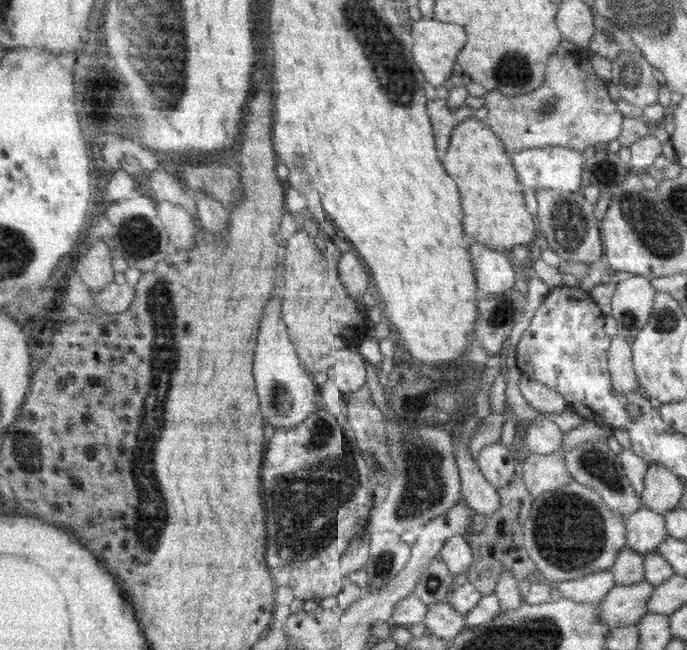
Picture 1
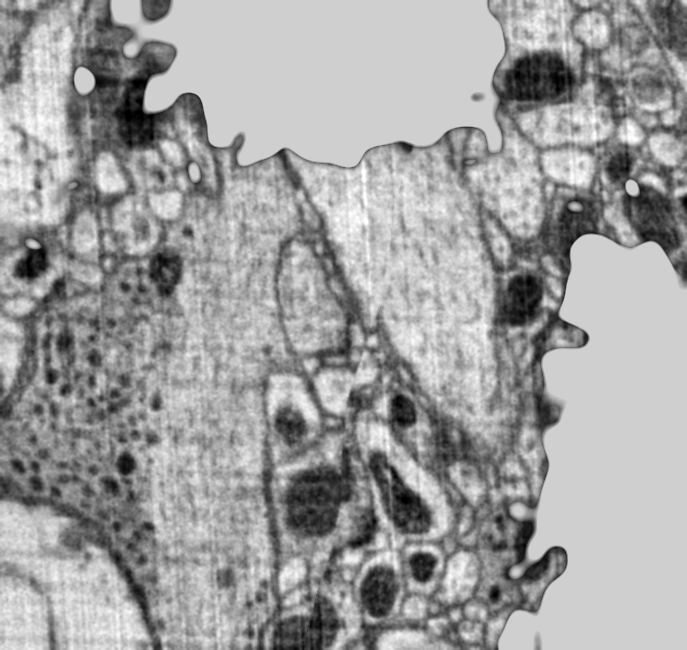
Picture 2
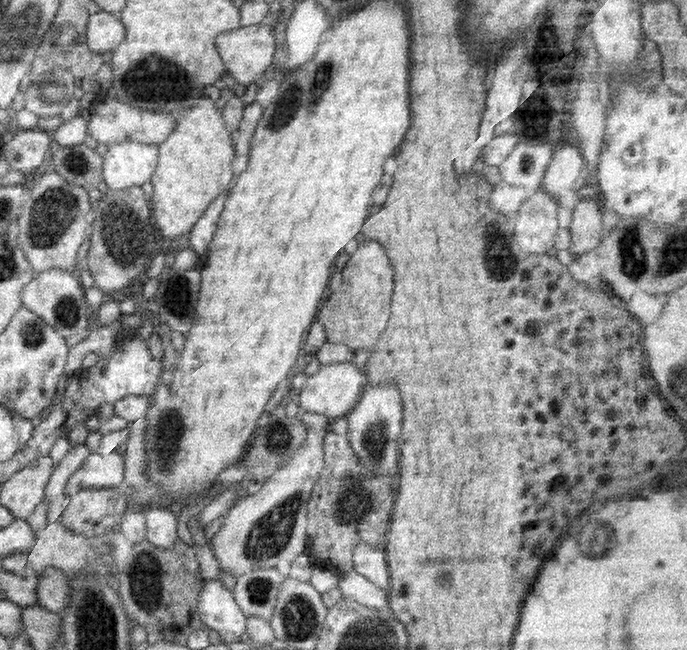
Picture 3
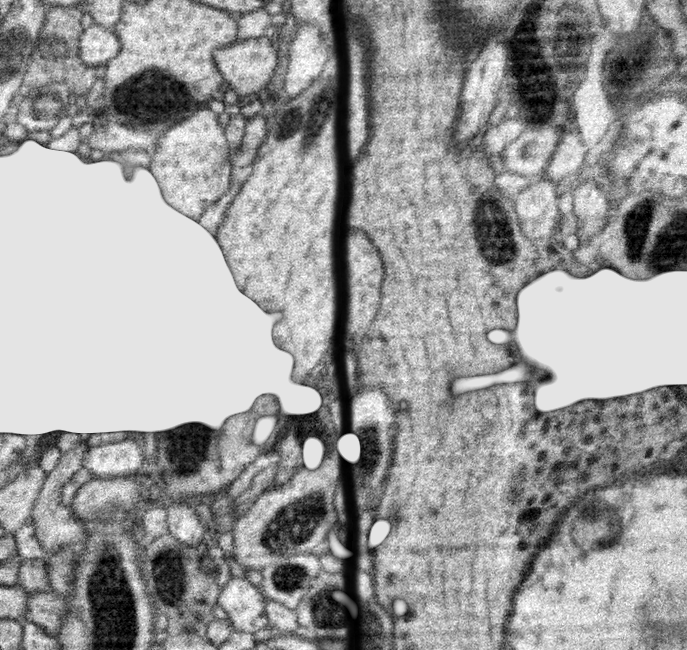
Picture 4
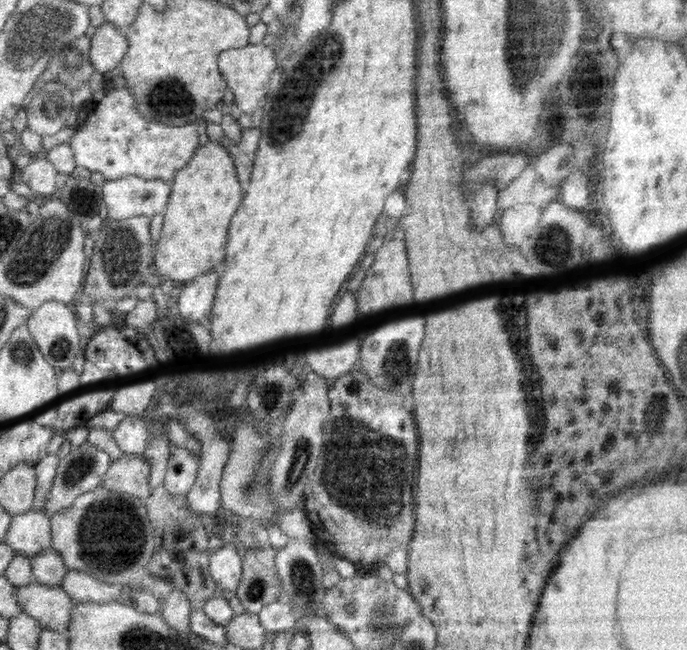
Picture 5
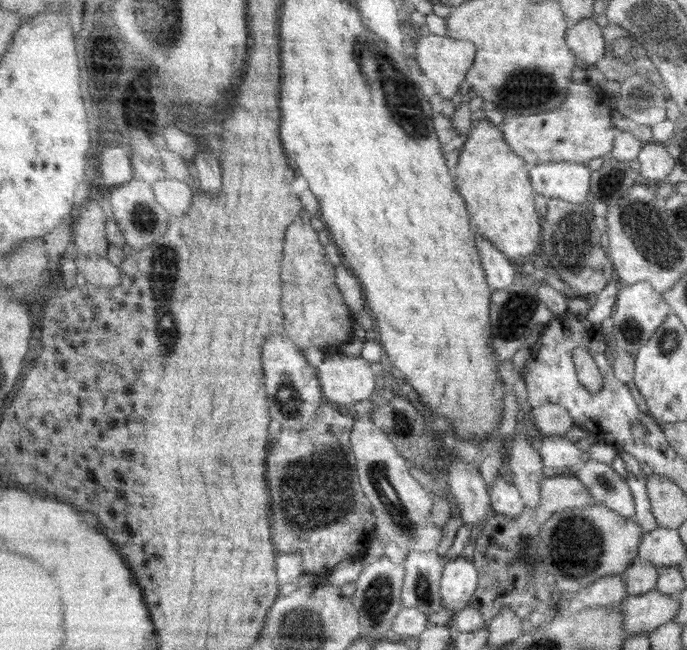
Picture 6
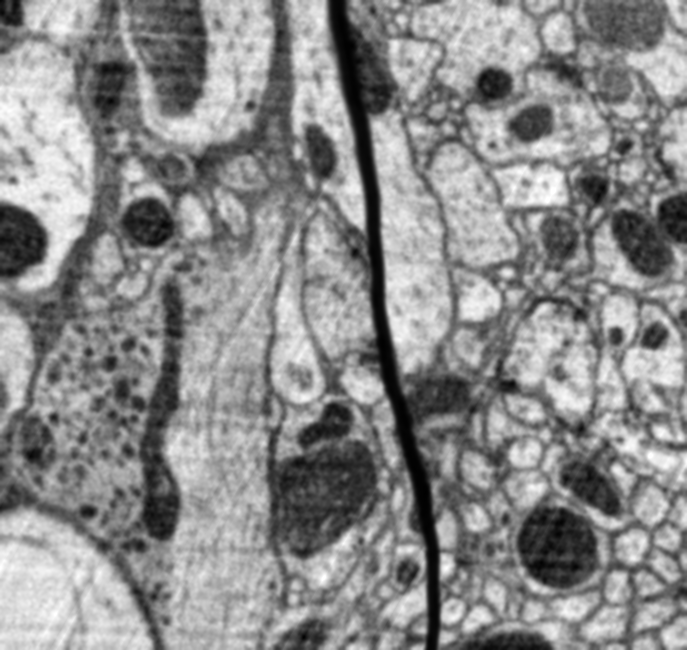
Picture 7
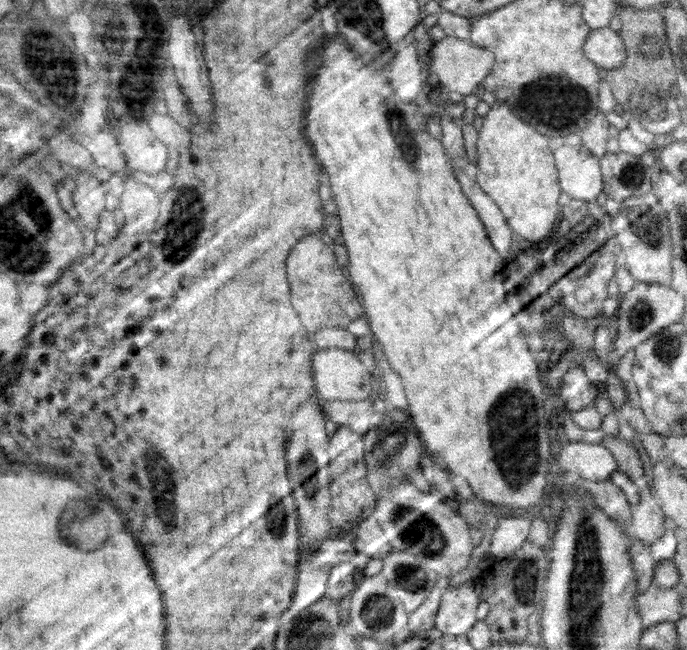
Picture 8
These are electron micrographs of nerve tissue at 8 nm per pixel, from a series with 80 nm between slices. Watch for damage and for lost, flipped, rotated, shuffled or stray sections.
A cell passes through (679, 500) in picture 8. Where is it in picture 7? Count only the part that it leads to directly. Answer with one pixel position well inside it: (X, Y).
(650, 507)

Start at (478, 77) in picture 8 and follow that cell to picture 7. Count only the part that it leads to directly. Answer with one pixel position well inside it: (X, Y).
(413, 62)

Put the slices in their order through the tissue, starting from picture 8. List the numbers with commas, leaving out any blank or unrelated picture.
8, 4, 3, 2, 6, 5, 1, 7

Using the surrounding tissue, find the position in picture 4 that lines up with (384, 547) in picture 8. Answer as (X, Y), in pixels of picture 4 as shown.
(320, 547)

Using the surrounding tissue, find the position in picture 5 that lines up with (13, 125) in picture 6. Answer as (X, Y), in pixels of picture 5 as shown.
(679, 146)

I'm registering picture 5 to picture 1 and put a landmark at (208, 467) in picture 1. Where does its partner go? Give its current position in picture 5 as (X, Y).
(473, 431)

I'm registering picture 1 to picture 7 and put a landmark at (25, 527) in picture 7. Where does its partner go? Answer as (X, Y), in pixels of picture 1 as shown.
(18, 543)

